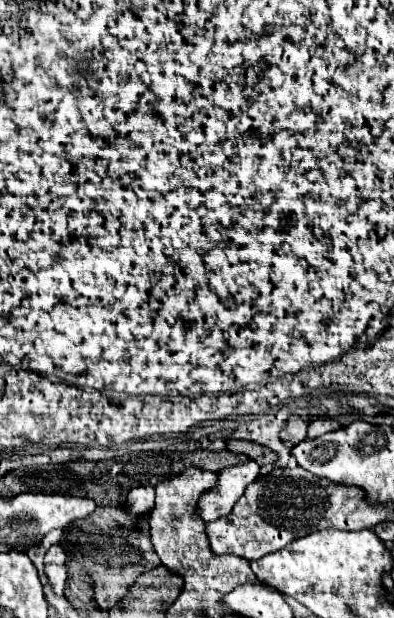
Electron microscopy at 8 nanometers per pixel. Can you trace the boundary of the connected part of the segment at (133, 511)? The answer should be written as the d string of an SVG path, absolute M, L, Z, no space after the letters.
M140 486L130 490L130 494L126 496L128 502L128 516L136 518L142 516L146 512L150 512L152 502L154 502L154 488L152 486Z

